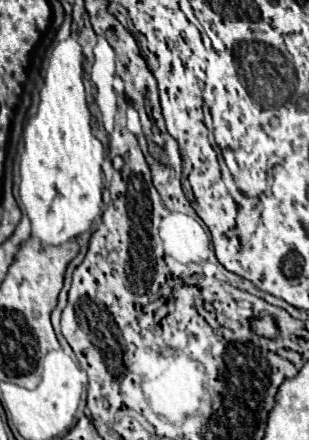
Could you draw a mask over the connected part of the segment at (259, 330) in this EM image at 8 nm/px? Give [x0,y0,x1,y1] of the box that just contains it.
[251,316,278,338]

